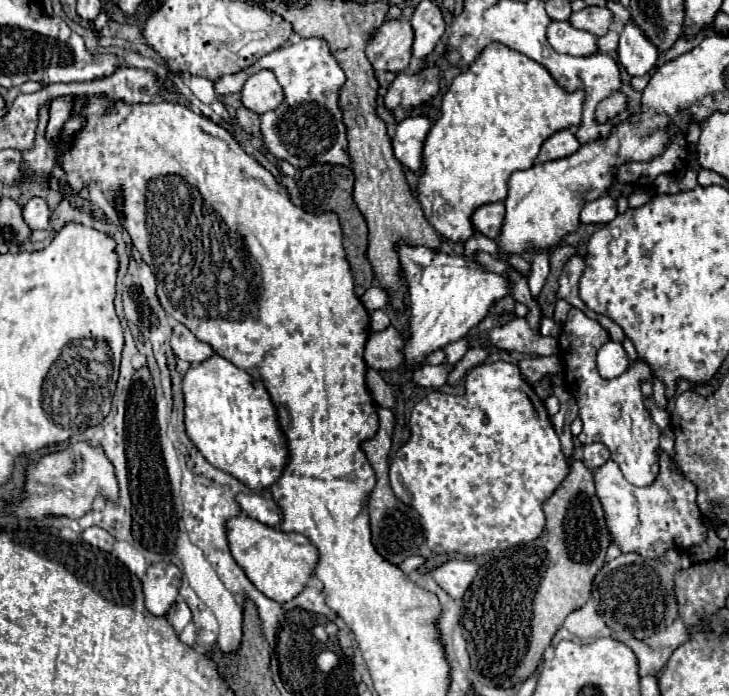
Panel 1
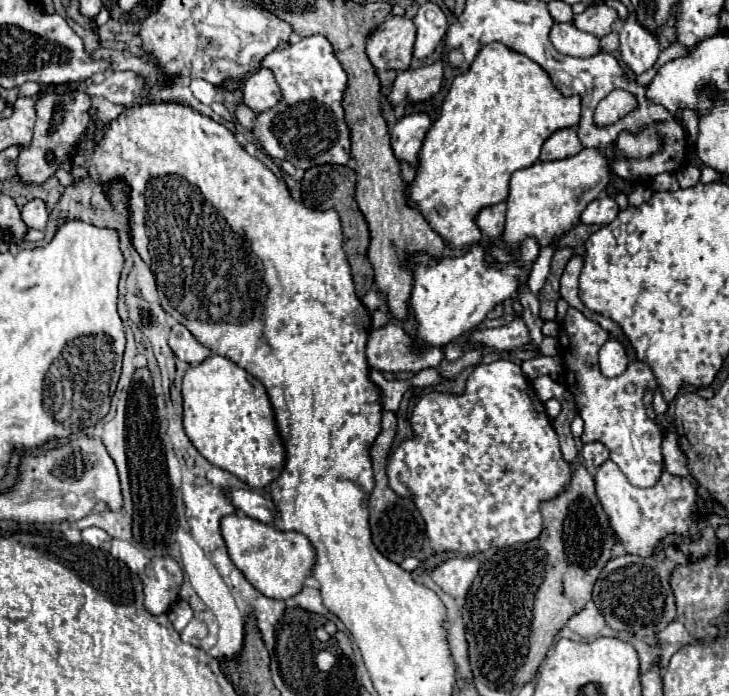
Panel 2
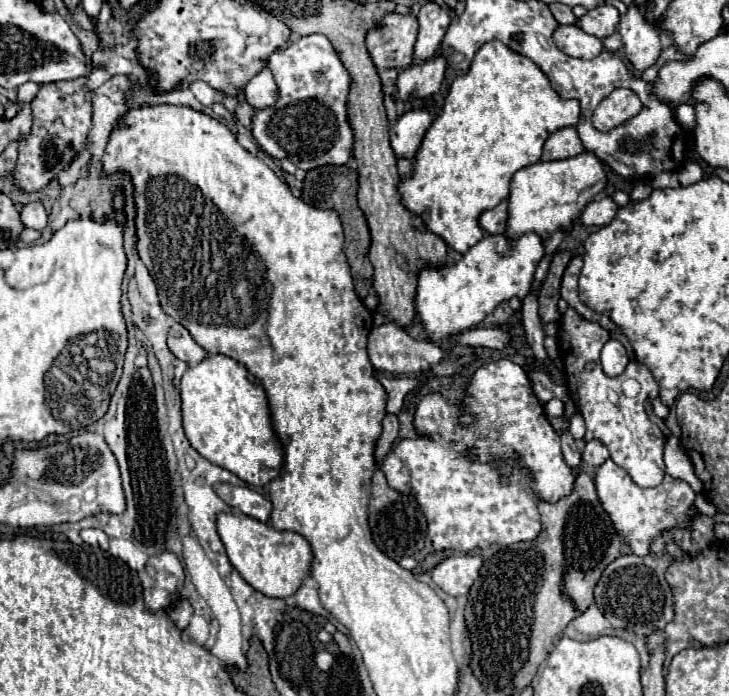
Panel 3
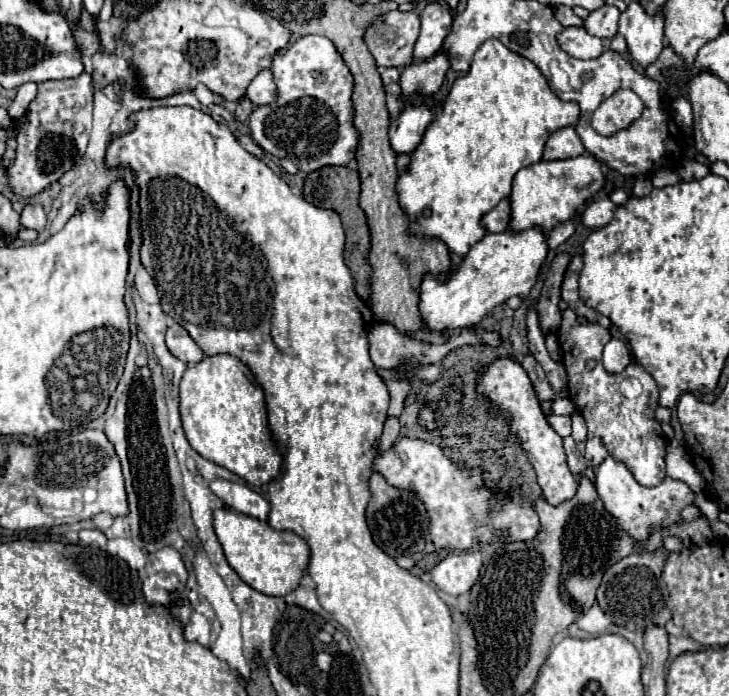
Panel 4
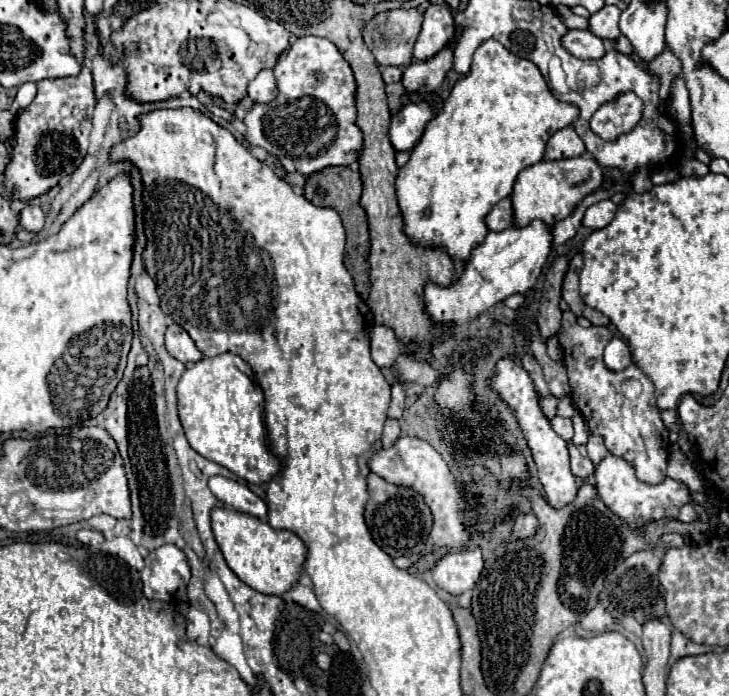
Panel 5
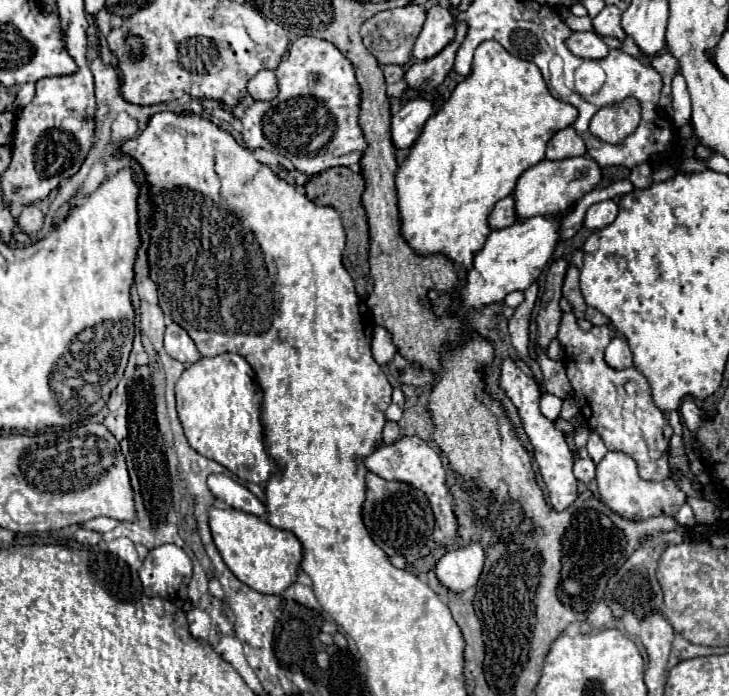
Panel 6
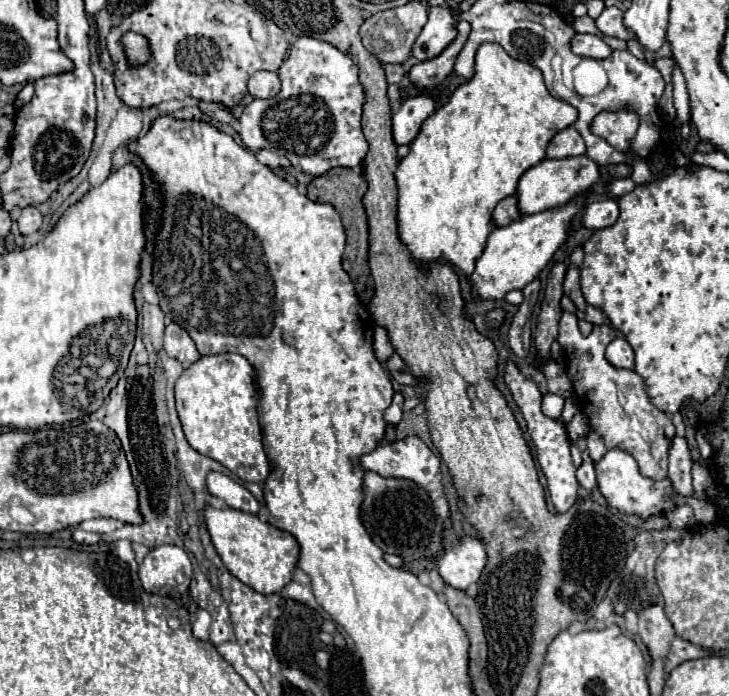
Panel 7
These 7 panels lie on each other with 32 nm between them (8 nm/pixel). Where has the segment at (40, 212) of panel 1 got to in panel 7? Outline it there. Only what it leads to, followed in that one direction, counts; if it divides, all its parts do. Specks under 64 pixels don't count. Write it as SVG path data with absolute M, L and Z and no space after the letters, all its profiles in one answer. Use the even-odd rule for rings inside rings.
M26 206L26 208L22 208L22 214L20 214L20 218L16 222L18 222L20 232L24 236L28 236L28 234L34 234L40 228L42 214L40 214L40 210L36 206Z

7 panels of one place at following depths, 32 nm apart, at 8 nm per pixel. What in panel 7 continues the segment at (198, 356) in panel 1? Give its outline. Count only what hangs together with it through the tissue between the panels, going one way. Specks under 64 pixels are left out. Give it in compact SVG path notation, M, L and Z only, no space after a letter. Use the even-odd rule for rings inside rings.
M168 324L166 334L164 334L164 350L170 358L180 360L182 364L192 364L200 358L196 344L188 336L186 330L182 330L178 324Z

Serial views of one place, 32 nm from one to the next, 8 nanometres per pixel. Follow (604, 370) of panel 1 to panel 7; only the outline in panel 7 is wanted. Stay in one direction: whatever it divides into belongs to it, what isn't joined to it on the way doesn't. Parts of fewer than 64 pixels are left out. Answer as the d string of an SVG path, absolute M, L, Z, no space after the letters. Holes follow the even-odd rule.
M614 338L606 348L606 360L614 368L634 368L634 352L624 338Z

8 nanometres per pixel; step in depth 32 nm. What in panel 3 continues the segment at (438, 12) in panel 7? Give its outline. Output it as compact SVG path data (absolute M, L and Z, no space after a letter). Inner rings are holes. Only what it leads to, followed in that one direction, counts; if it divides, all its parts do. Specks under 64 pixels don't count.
M426 2L418 16L418 38L414 44L414 56L418 60L428 60L436 54L448 26L450 26L450 14L440 8L434 2Z

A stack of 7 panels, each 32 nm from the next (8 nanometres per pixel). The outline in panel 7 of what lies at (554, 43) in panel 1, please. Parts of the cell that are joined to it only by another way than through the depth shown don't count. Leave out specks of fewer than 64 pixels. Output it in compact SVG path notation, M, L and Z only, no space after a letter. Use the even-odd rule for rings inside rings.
M574 34L574 38L570 40L570 48L574 54L582 58L596 58L596 60L608 58L612 52L610 46L598 34Z

